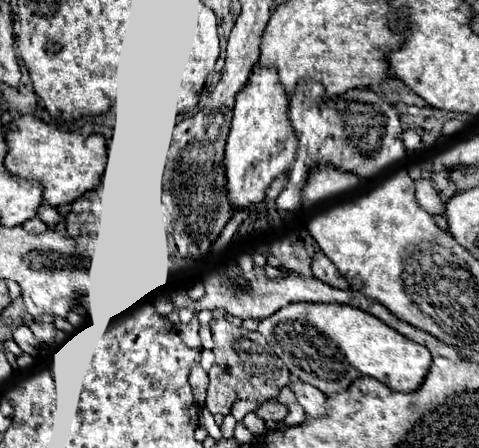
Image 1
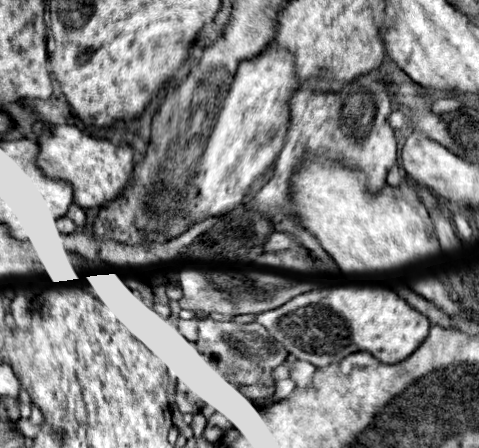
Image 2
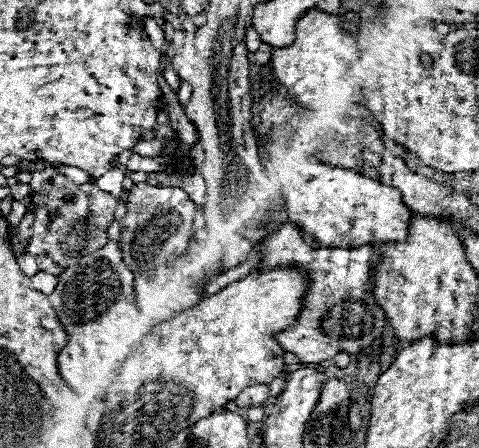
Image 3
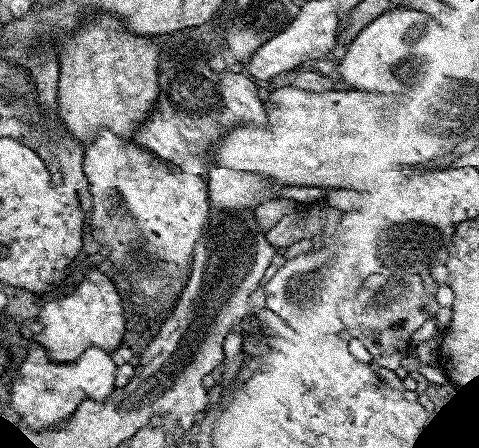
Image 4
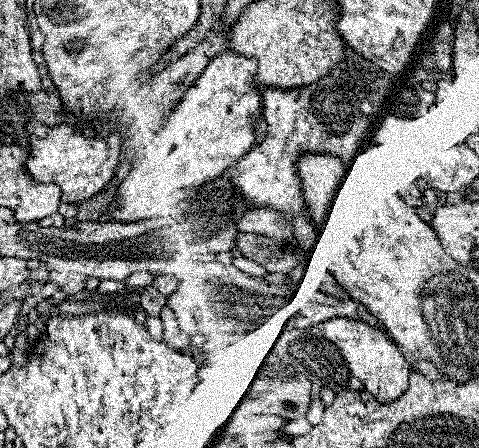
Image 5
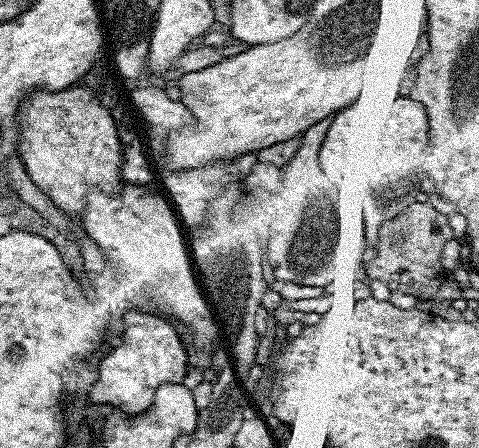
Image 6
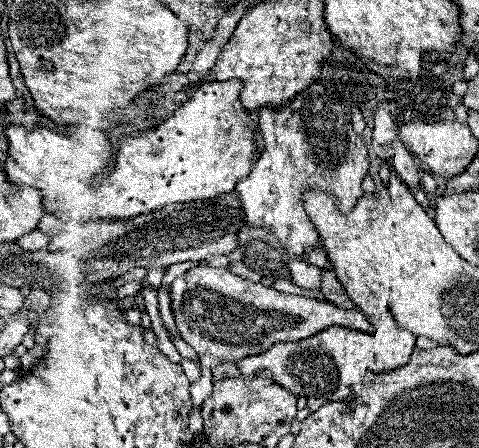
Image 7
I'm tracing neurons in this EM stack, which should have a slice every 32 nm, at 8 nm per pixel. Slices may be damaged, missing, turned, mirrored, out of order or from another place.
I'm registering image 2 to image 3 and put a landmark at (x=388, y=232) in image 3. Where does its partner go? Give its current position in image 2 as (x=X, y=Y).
(x=281, y=80)

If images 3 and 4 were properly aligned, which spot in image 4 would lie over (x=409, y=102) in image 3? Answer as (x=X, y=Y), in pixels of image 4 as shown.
(x=44, y=228)

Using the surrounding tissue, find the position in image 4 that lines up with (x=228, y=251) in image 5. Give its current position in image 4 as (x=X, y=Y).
(x=275, y=255)

